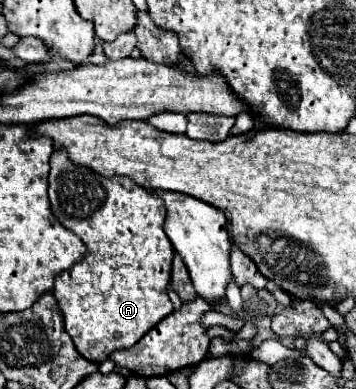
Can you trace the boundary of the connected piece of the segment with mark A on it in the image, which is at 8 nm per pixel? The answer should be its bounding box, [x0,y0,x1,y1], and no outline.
[49,149,173,363]

